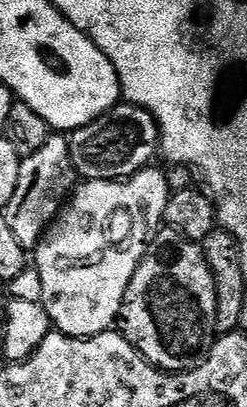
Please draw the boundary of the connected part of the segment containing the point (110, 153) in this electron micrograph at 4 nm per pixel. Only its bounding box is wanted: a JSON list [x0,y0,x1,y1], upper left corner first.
[76,104,159,182]

